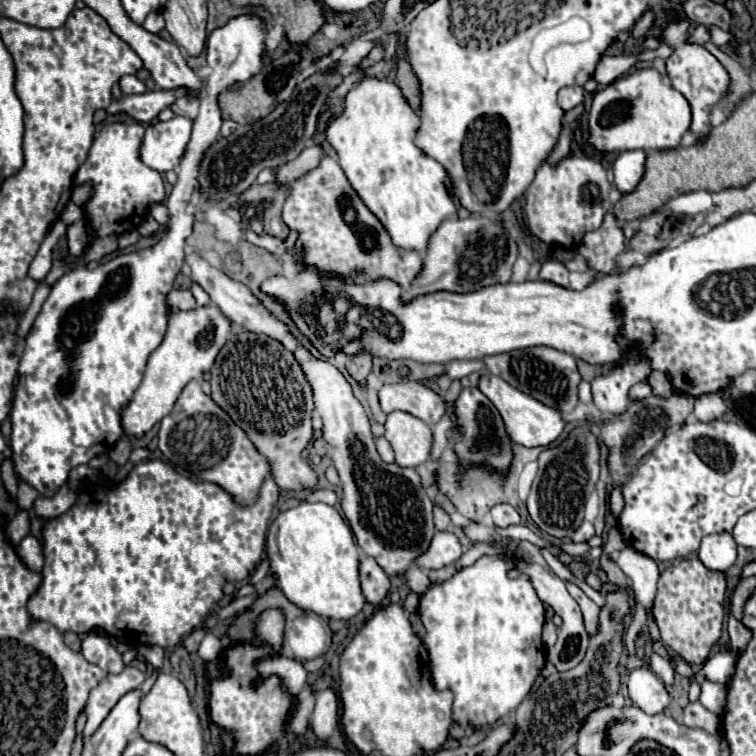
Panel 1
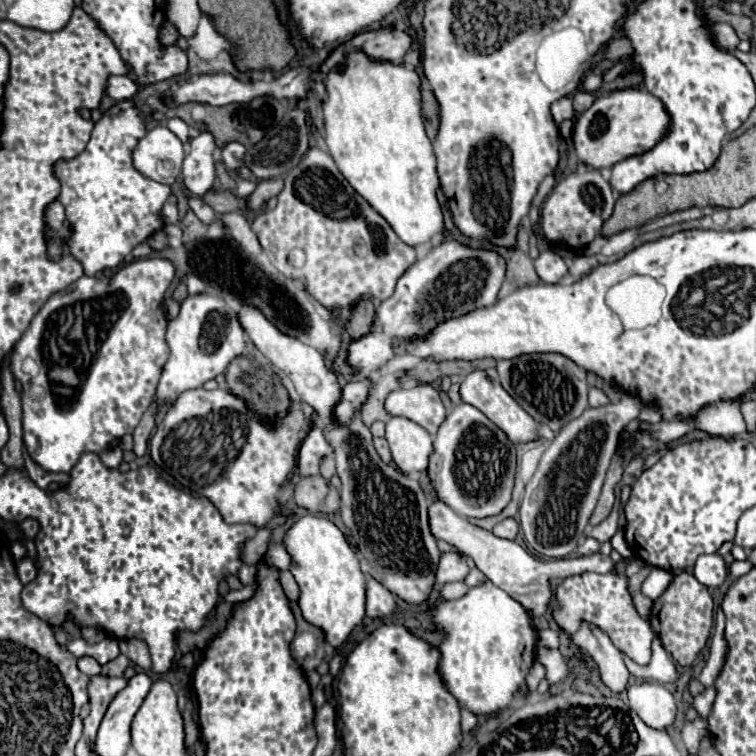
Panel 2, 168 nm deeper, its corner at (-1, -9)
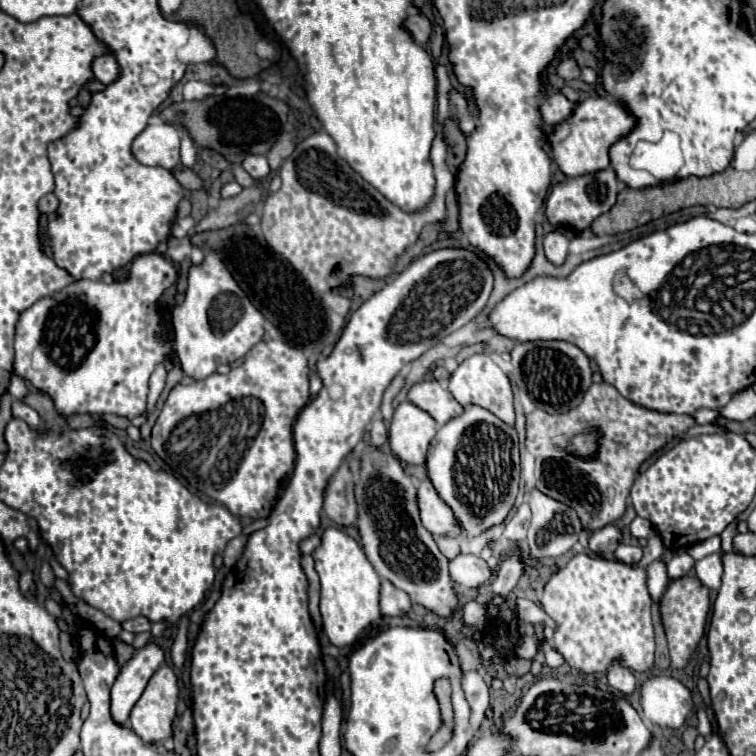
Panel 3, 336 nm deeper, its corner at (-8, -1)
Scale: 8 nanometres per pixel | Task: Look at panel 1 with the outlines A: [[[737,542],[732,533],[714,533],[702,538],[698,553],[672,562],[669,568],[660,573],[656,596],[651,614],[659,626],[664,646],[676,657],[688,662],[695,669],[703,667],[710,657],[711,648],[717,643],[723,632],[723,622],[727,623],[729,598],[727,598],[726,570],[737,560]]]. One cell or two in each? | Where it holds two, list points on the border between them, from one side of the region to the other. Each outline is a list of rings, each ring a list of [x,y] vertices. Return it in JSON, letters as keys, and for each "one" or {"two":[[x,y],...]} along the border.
{"A":{"two":[[696,554],[710,569],[716,569],[723,573]]}}

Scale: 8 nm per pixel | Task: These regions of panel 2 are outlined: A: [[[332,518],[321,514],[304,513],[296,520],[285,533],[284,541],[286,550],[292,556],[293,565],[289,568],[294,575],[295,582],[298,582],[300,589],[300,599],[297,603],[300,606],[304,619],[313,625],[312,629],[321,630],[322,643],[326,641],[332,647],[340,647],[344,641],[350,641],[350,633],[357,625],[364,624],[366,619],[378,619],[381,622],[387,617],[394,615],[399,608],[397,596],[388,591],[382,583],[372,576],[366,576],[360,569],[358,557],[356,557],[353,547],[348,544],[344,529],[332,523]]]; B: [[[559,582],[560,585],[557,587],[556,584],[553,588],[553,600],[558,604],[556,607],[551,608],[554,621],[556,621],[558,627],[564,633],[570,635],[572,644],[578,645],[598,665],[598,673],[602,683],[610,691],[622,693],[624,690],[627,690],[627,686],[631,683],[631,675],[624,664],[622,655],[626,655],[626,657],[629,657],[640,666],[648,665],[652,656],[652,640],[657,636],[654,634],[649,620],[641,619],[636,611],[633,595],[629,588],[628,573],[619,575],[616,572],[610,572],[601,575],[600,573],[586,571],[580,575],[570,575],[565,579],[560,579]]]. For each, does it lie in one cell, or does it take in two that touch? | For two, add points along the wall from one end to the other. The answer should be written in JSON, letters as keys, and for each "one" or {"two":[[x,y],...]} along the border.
{"A":{"two":[[366,576],[364,594],[364,615],[366,618]]},"B":{"two":[[570,636],[584,622],[588,622],[597,626],[623,653]]}}

